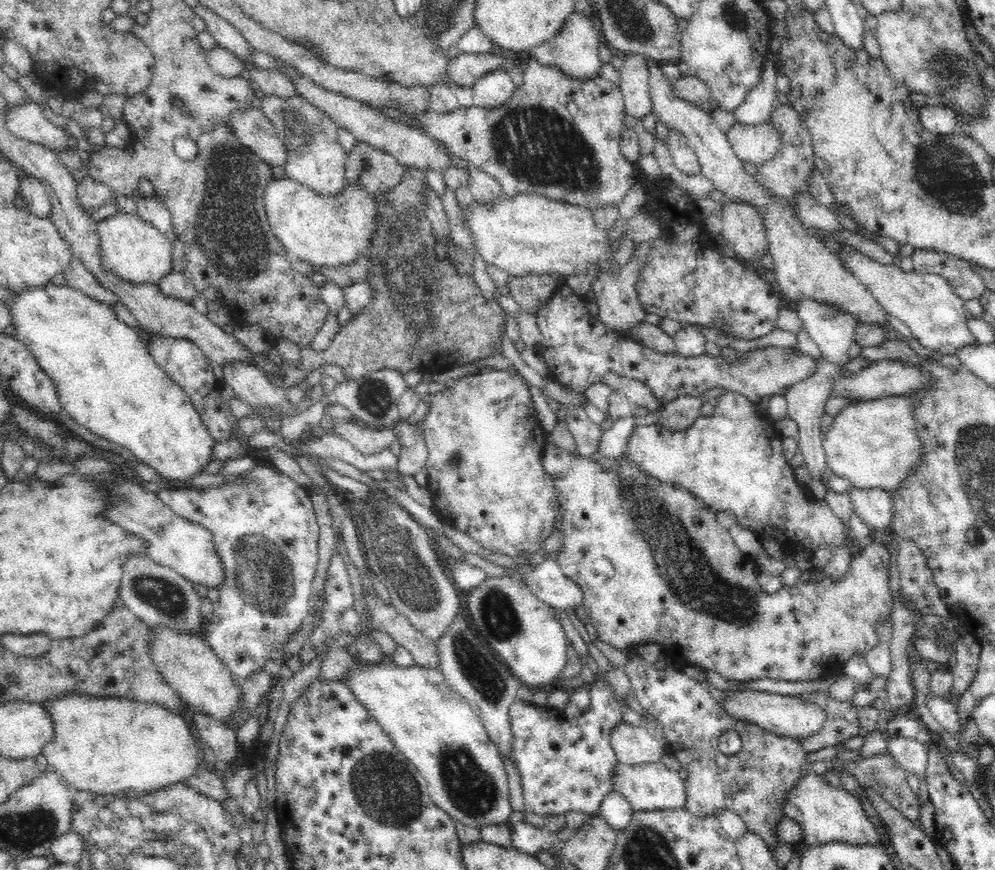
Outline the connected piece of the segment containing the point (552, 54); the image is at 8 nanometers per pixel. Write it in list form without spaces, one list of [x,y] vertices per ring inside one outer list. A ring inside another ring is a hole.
[[[574,12],[564,21],[563,29],[549,42],[530,50],[540,65],[557,69],[560,73],[574,81],[588,81],[599,75],[603,65],[599,56],[602,38],[598,38],[598,30],[592,19]]]

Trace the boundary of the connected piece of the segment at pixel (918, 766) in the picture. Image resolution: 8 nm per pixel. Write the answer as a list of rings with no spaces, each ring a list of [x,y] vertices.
[[[888,738],[887,750],[904,771],[912,772],[919,780],[925,776],[929,758],[927,744],[908,738]]]

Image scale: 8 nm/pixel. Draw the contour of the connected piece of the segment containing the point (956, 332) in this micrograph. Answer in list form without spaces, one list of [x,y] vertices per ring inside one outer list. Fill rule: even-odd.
[[[840,243],[838,255],[842,265],[852,271],[859,281],[867,287],[884,309],[885,313],[900,319],[910,328],[914,338],[929,348],[941,352],[942,355],[956,354],[960,349],[970,345],[978,345],[978,341],[968,329],[964,314],[965,302],[955,293],[954,287],[939,274],[920,274],[916,271],[905,272],[899,266],[884,265],[872,261],[870,257],[860,253],[849,245]]]

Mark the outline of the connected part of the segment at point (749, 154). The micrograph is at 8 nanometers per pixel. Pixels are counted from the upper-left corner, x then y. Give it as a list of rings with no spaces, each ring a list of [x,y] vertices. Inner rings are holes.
[[[736,121],[725,135],[736,156],[742,161],[752,162],[756,167],[771,159],[781,147],[781,136],[769,123],[742,125]]]

